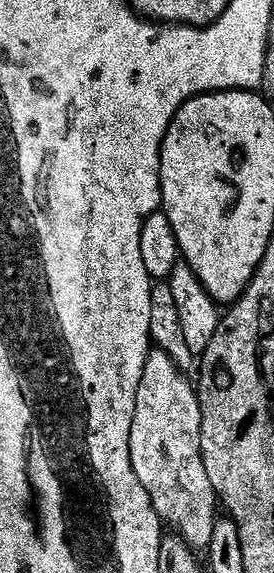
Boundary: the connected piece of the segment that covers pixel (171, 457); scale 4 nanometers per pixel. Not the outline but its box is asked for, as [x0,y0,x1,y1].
[132,347,220,551]

